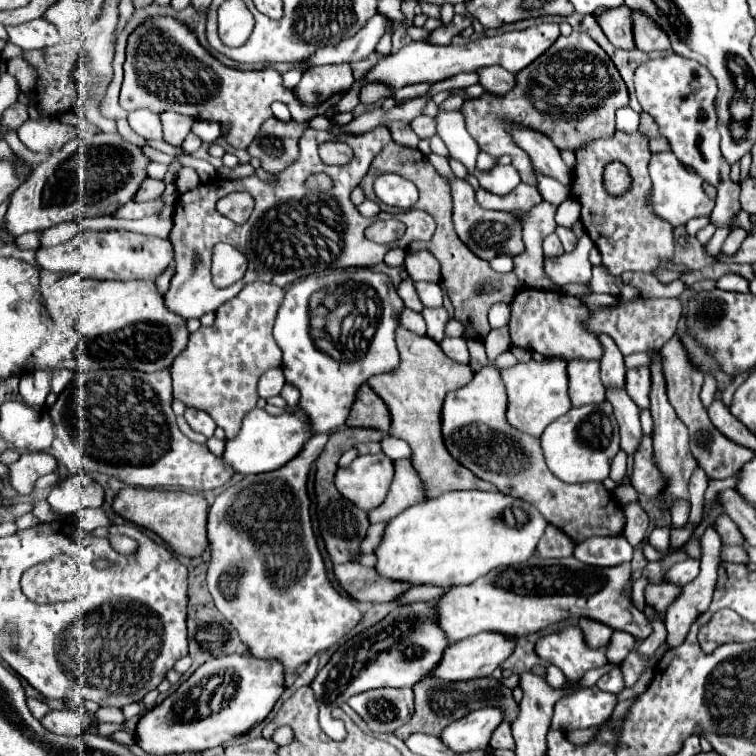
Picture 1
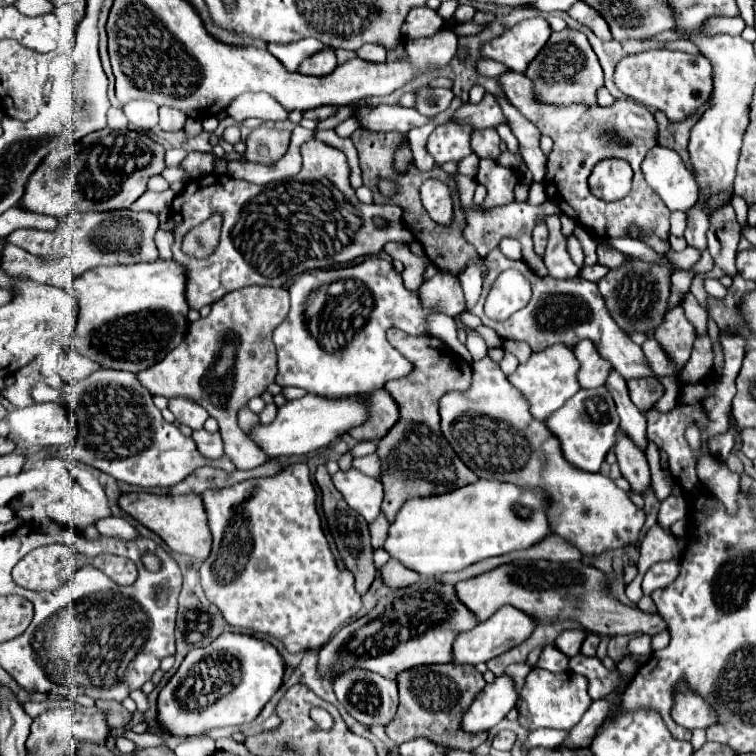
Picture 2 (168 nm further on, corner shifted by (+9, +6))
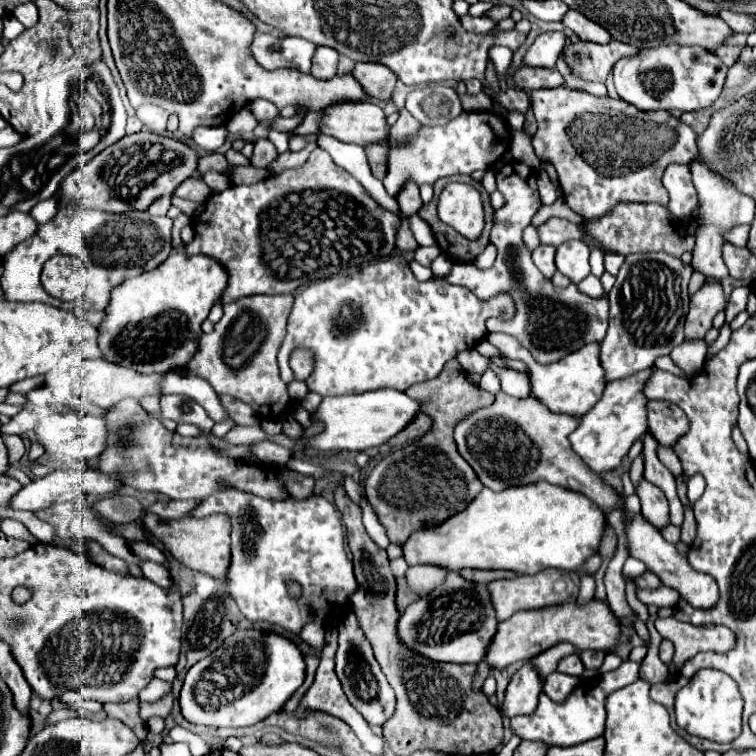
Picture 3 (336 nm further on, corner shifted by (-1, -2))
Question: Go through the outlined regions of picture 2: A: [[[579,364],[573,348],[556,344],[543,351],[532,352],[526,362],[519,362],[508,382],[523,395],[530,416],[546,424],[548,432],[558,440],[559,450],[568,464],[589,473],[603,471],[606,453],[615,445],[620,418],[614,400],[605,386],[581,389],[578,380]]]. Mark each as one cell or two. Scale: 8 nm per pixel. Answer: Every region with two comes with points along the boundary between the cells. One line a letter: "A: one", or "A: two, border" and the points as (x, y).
A: two, border (581, 390), (578, 390), (557, 408), (545, 421)

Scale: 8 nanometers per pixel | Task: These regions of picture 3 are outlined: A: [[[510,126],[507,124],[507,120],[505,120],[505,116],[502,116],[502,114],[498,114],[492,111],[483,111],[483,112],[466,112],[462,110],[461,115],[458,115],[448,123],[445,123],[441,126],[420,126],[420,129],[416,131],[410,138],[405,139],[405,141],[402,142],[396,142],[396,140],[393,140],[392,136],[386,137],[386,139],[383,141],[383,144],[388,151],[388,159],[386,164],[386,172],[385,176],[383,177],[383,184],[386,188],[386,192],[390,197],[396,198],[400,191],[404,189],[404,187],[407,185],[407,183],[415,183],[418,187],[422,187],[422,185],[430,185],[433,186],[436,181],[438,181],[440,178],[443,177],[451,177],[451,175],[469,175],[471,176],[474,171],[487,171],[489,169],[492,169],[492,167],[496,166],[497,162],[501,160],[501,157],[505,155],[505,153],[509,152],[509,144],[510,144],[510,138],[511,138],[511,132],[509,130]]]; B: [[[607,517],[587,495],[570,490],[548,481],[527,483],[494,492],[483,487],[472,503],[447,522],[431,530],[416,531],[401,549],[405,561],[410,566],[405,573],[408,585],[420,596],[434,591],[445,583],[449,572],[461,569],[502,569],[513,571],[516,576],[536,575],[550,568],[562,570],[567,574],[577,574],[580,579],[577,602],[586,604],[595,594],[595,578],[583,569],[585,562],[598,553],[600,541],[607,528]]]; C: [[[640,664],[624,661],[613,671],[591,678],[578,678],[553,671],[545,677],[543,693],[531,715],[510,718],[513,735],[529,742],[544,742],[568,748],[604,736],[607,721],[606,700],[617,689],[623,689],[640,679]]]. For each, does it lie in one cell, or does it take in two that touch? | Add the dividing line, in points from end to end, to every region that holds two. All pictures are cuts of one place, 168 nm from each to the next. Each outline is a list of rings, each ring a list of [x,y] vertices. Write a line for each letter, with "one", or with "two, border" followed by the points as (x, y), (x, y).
A: one
B: two, border (410, 566), (435, 563), (443, 566), (448, 572)
C: two, border (582, 678), (562, 703), (554, 702), (543, 693)

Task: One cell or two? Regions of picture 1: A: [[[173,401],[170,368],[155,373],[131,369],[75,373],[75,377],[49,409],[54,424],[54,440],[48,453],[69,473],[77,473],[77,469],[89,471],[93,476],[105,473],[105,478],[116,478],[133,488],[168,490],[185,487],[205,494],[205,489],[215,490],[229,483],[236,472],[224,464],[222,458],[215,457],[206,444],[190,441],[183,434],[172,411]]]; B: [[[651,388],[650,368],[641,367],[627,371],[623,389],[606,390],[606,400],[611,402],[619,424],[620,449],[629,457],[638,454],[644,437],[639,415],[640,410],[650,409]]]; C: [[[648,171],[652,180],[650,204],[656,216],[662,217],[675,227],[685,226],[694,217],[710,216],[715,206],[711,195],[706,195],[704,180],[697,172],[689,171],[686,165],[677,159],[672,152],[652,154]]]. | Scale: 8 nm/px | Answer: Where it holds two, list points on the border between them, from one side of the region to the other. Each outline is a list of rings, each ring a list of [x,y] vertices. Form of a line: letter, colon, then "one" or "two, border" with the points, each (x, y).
A: one
B: two, border (624, 387), (626, 394), (639, 410)
C: one

